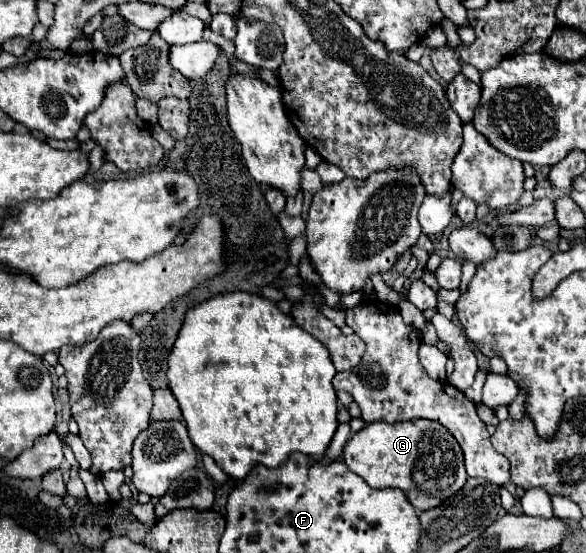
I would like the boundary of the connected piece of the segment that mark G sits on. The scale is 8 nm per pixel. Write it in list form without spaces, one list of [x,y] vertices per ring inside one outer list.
[[[412,419],[394,425],[368,423],[344,445],[342,459],[370,487],[402,489],[418,511],[438,507],[444,499],[460,491],[468,479],[458,441],[440,423],[428,419]]]

